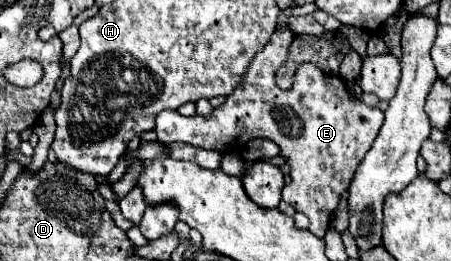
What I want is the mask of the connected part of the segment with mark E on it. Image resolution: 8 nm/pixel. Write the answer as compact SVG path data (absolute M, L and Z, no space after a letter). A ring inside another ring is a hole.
M278 27L266 47L254 55L254 61L250 61L250 71L246 71L242 85L238 85L238 89L212 111L210 119L198 115L182 117L178 111L162 111L156 117L154 131L160 143L182 141L220 153L240 153L242 147L256 137L274 141L292 167L292 183L284 187L282 199L292 203L296 211L308 215L308 229L314 235L324 237L340 195L350 187L358 163L382 127L384 113L378 107L368 107L362 101L356 101L340 77L330 77L310 63L296 69L294 85L290 89L280 89L274 83L274 73L286 61L292 39L294 33L290 33L290 29Z

